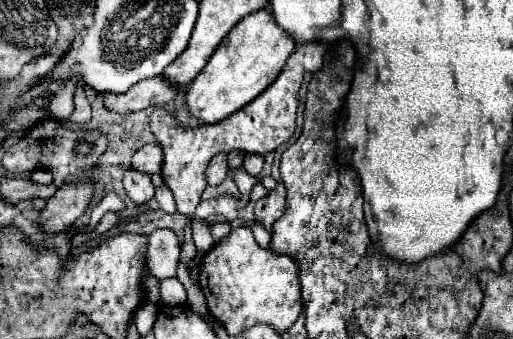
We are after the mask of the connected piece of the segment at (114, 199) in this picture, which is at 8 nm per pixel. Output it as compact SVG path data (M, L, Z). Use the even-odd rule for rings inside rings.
M114 192L107 193L102 201L93 208L91 213L91 221L85 226L81 226L83 231L93 231L107 212L118 212L125 208L123 201Z

